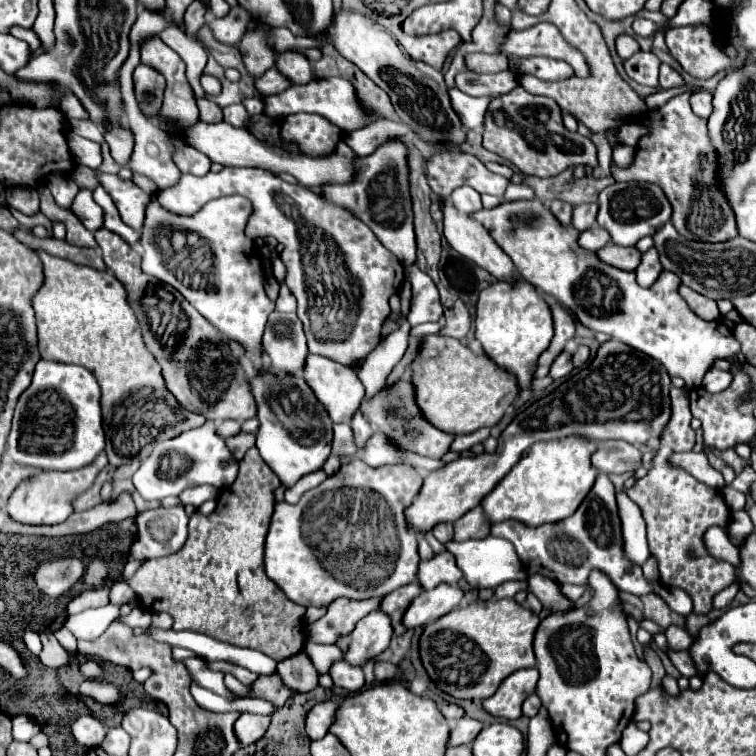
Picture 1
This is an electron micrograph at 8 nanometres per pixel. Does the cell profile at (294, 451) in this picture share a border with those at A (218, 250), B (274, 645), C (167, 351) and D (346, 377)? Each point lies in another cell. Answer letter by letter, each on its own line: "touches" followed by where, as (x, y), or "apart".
A: touches (261, 373)
B: touches (267, 464)
C: touches (253, 396)
D: touches (317, 398)

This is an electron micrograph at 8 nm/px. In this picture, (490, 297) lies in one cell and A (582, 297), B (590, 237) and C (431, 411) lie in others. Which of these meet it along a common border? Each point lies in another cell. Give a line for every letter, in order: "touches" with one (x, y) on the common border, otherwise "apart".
A: touches (533, 286)
B: apart
C: touches (505, 370)

